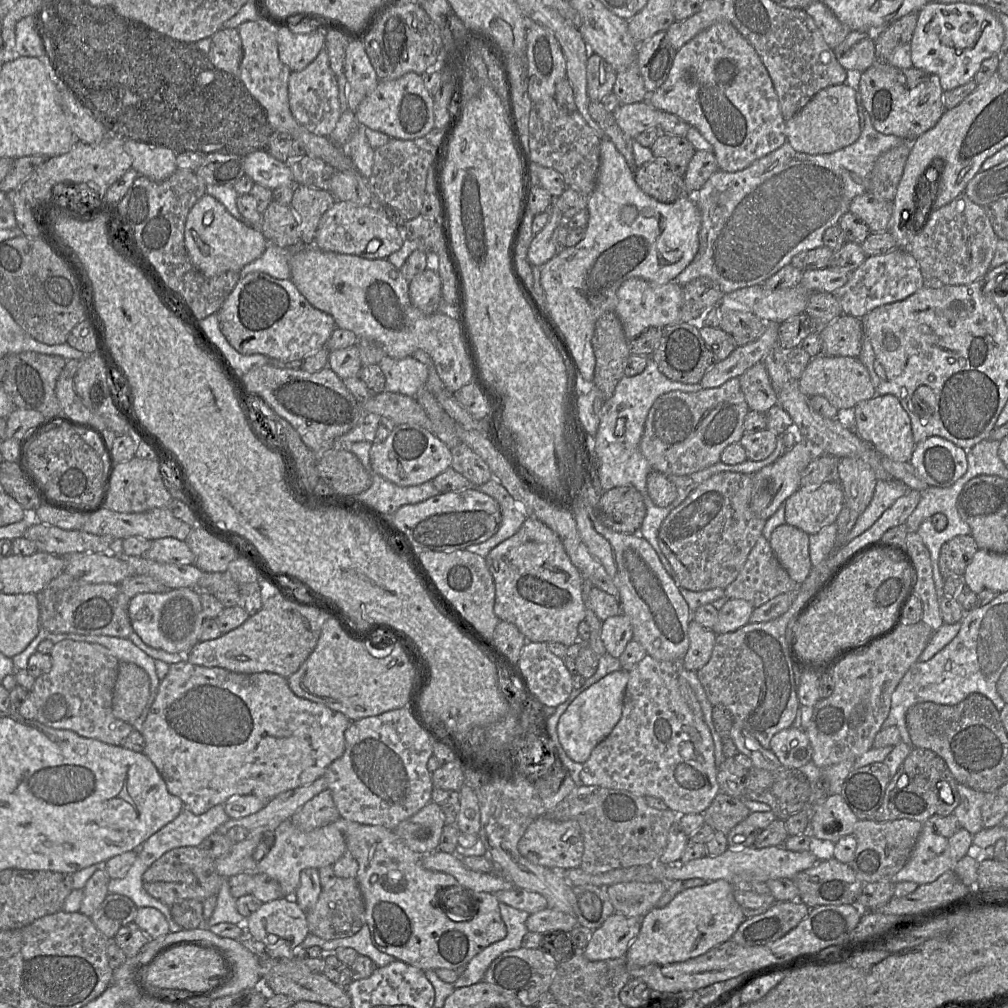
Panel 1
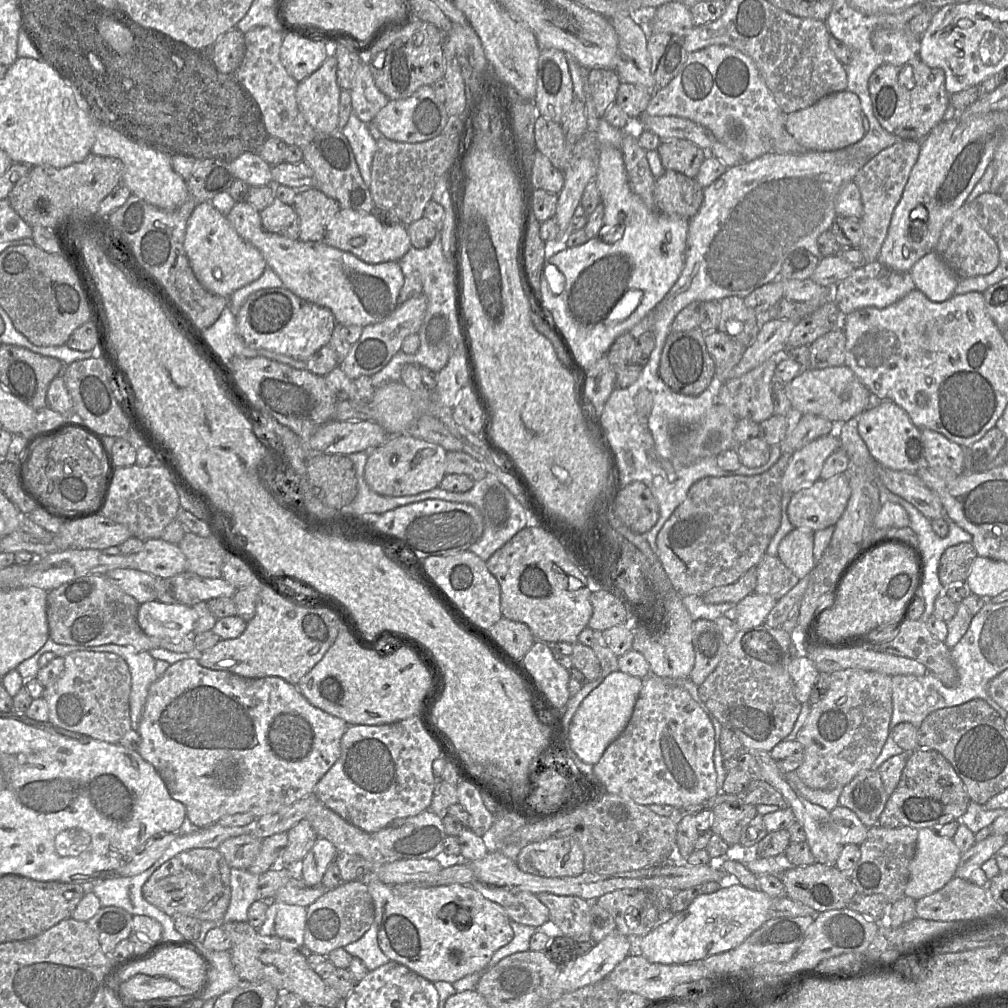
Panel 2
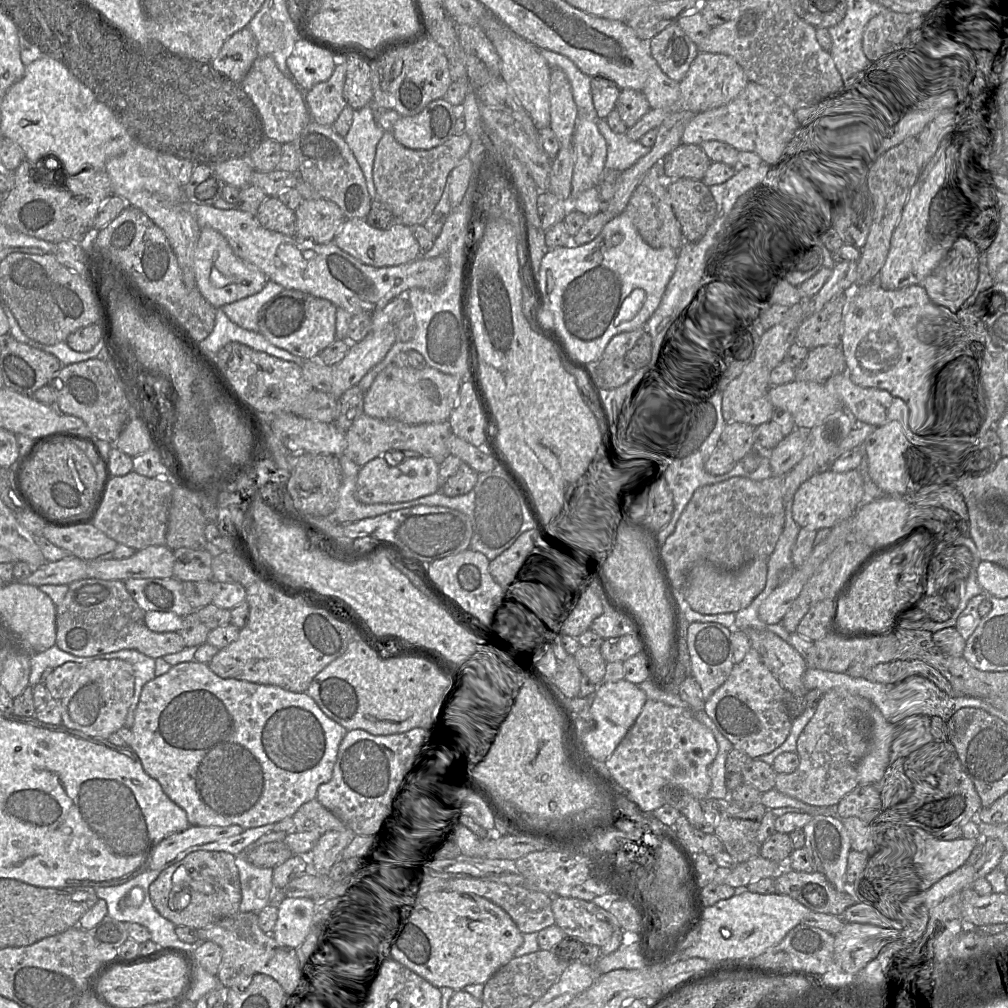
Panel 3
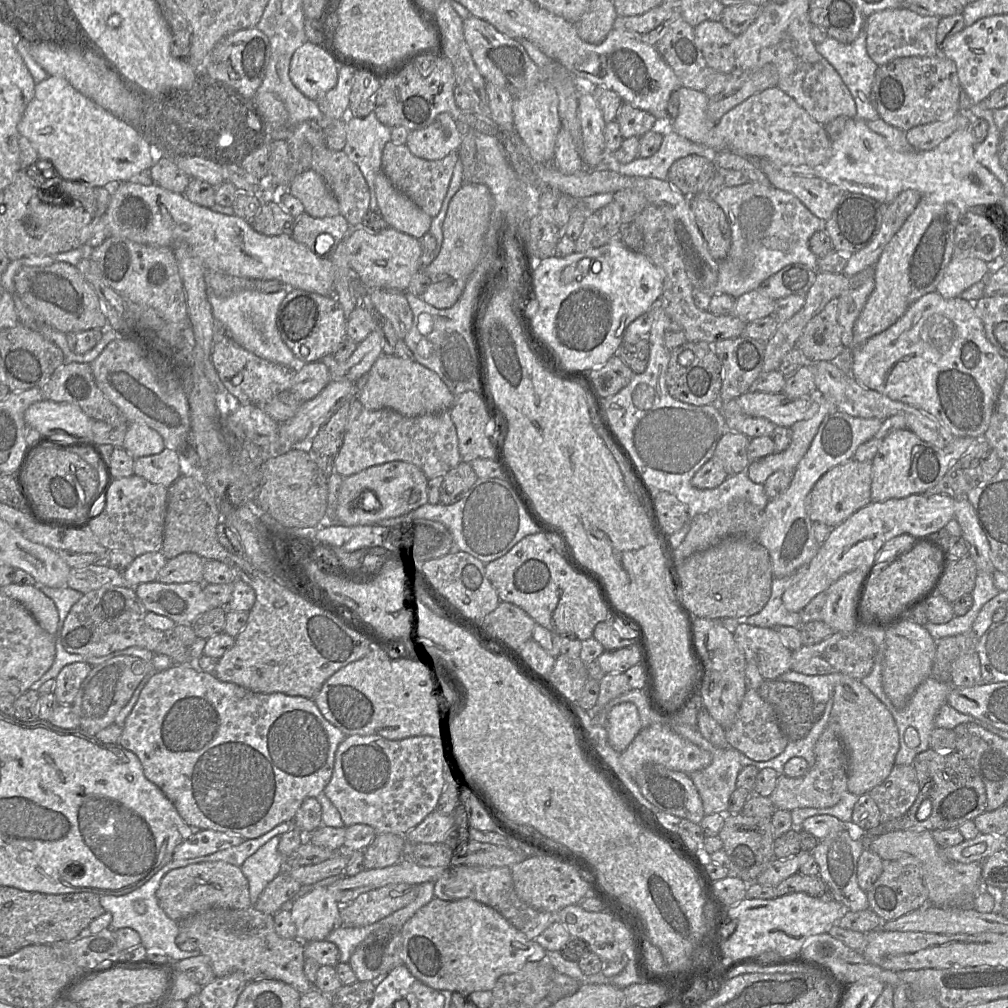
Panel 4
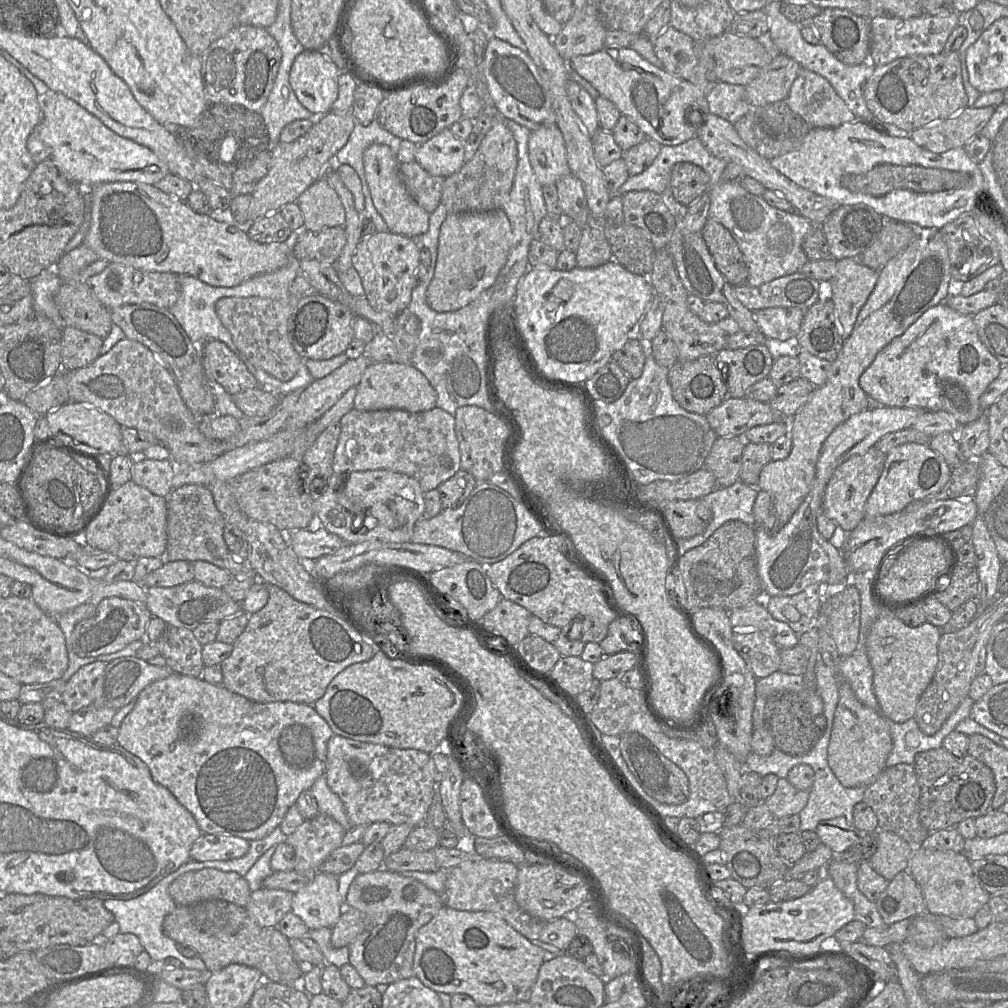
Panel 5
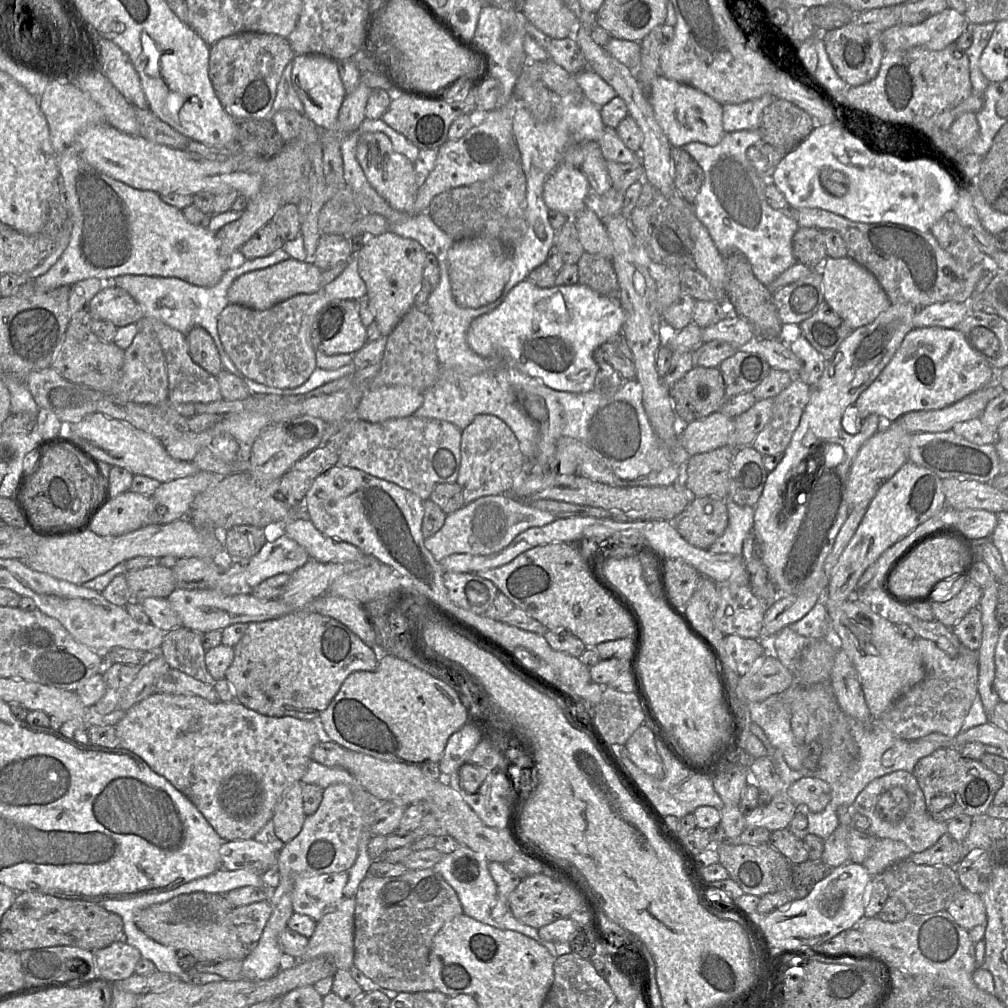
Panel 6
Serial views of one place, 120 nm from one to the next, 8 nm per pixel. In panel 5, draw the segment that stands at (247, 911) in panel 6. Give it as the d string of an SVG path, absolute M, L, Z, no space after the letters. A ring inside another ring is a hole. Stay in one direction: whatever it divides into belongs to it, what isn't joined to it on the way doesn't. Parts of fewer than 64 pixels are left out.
M261 887L252 892L246 909L262 927L277 927L283 916L291 911L294 893L282 889Z

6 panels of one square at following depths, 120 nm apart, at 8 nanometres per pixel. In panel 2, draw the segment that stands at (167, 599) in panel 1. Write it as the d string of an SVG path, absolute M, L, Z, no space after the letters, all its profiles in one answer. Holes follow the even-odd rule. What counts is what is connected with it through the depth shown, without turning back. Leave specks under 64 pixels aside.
M159 600L139 605L137 621L141 629L151 637L171 638L172 643L181 642L186 636L192 636L197 614L192 606L163 603Z

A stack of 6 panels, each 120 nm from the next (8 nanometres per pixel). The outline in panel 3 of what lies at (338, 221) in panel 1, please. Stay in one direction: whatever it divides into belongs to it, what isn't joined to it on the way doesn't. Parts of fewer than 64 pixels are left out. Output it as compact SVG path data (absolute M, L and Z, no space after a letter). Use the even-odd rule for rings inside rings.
M346 219L332 242L360 262L377 268L409 263L420 257L419 244L412 228L400 222L382 230L370 226L365 219Z

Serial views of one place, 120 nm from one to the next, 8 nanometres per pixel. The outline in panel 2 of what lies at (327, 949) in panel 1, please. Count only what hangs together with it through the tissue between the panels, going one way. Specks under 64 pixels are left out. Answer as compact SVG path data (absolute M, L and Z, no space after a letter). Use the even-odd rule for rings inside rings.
M373 922L369 930L357 941L343 947L353 957L359 957L369 971L390 961L378 943L378 924Z

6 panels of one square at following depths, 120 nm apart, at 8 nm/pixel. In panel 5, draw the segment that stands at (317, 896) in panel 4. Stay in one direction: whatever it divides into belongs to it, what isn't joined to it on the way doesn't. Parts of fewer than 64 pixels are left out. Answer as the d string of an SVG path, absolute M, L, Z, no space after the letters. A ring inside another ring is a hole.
M327 872L316 873L311 882L294 895L291 912L300 917L310 931L334 926L343 912L338 877Z

